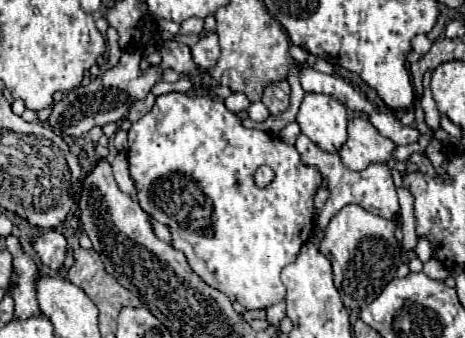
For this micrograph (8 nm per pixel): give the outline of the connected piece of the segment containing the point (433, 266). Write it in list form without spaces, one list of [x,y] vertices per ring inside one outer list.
[[[431,258],[431,260],[423,266],[423,272],[425,272],[429,278],[433,278],[433,280],[445,280],[445,278],[449,276],[449,270],[447,270],[439,260],[435,260],[435,258]]]

